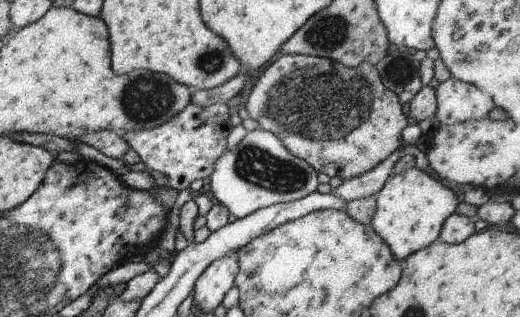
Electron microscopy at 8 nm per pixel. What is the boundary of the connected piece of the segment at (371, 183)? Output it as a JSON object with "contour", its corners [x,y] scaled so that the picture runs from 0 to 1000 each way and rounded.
{"contour":[[[771,451],[765,470],[760,470],[742,502],[737,502],[731,517],[717,527],[710,543],[658,571],[640,599],[629,593],[623,593],[623,599],[635,603],[637,612],[646,612],[652,625],[667,637],[712,618],[721,621],[737,593],[738,577],[742,577],[750,552],[758,552],[754,539],[758,514],[771,495],[777,495],[777,483],[781,483],[781,470],[777,470],[777,454]]]}

